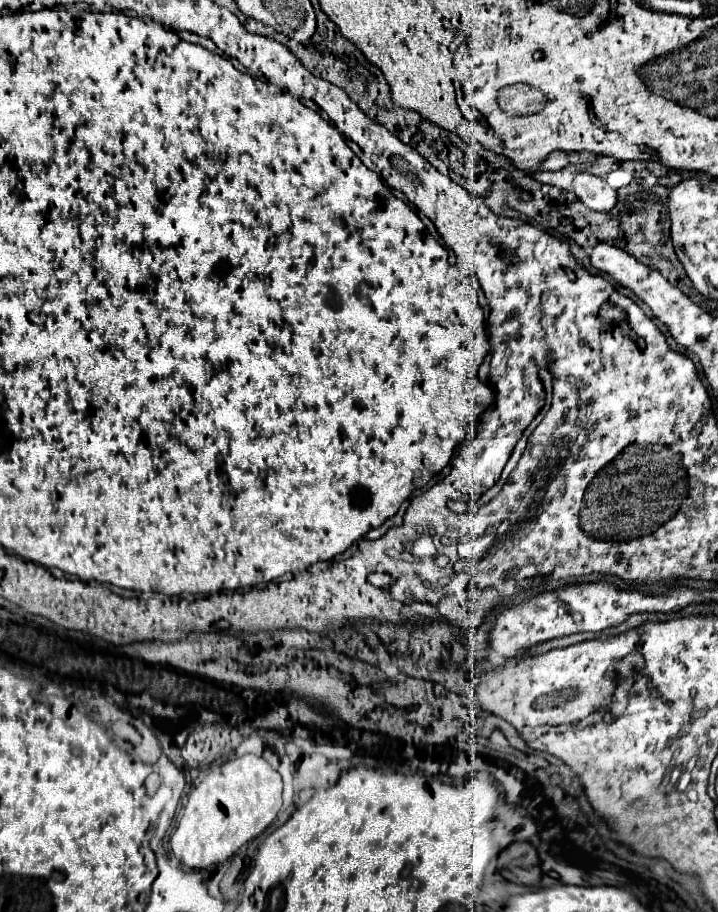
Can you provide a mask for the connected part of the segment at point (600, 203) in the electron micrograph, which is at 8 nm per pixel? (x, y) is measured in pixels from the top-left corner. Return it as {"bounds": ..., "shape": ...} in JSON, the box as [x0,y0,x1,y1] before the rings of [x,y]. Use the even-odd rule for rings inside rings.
{"bounds":[574,172,618,212],"shape":[[[580,172],[574,176],[574,194],[592,210],[610,212],[618,202],[618,192],[608,186],[604,178],[590,172]]]}

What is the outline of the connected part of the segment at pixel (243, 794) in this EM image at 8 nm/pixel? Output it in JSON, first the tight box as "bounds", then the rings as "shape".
{"bounds":[170,754,282,870],"shape":[[[246,754],[240,758],[232,758],[220,766],[214,764],[208,776],[188,796],[182,820],[178,822],[176,832],[170,838],[172,852],[176,854],[182,866],[192,870],[208,870],[220,866],[228,862],[246,842],[262,834],[274,822],[280,806],[282,806],[282,778],[262,756]]]}

